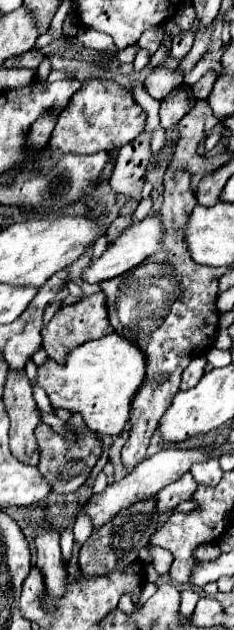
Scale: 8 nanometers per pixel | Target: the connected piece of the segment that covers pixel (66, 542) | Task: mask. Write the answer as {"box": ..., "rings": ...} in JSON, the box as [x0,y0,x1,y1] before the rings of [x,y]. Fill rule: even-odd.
{"box":[60,528,74,562],"rings":[[[66,528],[66,530],[62,532],[62,536],[60,536],[60,546],[62,546],[62,558],[64,558],[64,562],[68,562],[70,556],[72,556],[72,546],[74,546],[74,542],[72,542],[72,530],[70,530],[70,528]]]}

